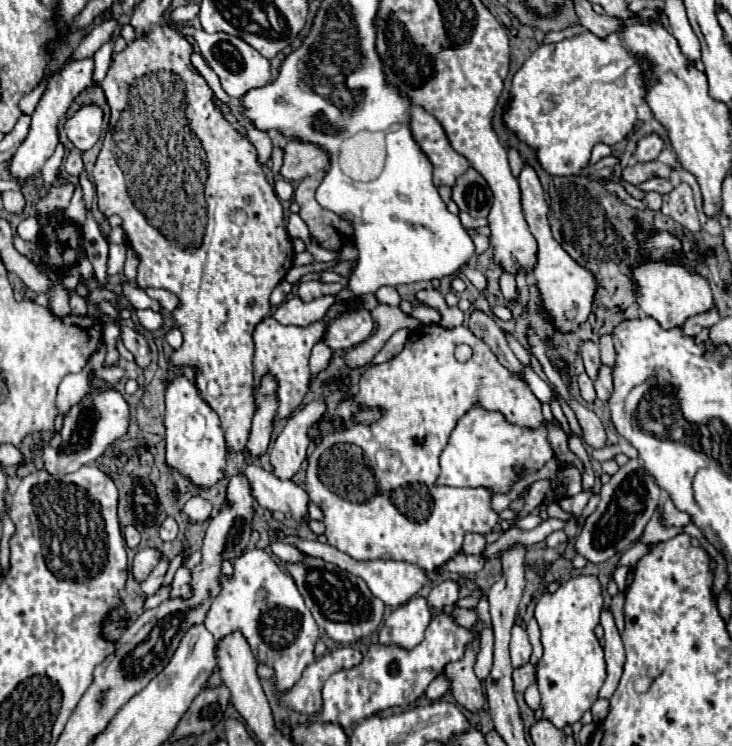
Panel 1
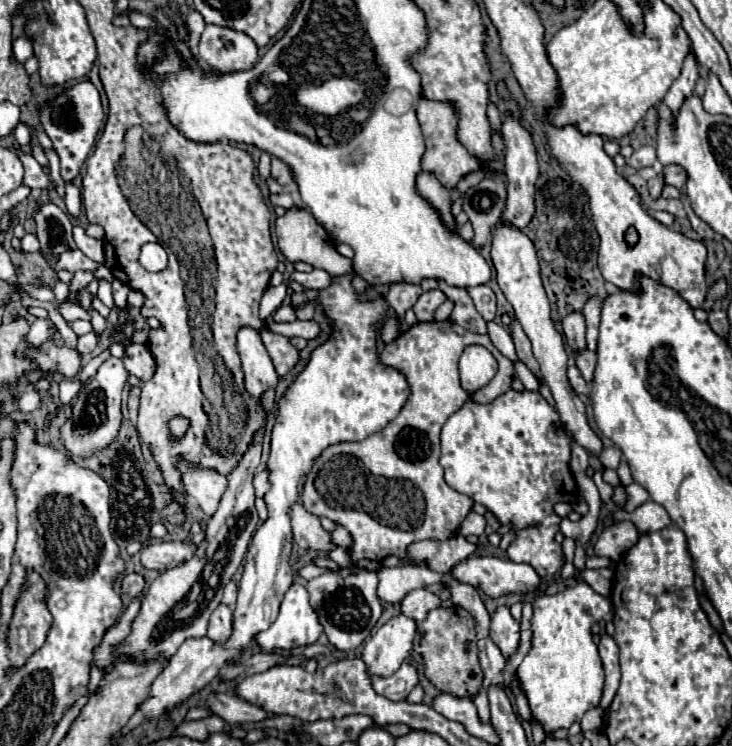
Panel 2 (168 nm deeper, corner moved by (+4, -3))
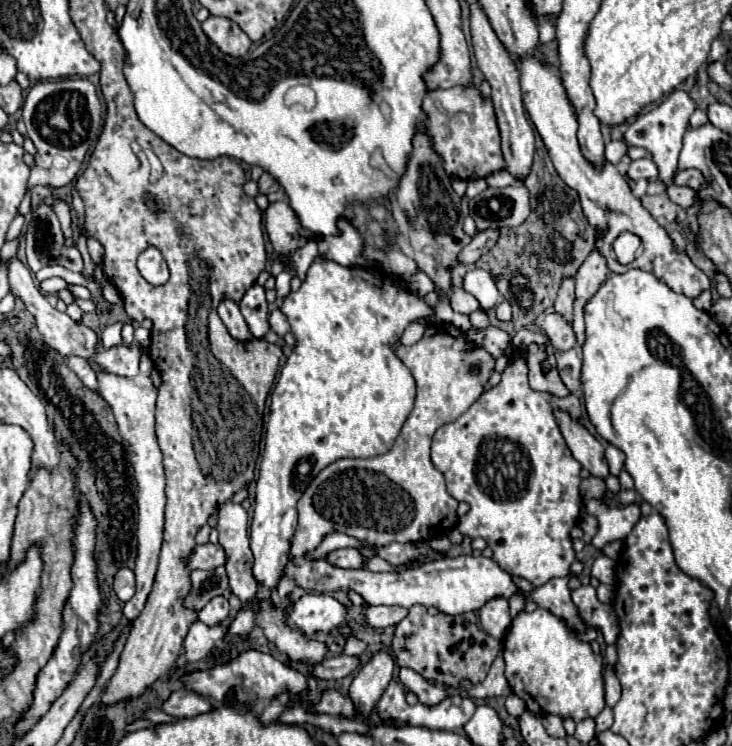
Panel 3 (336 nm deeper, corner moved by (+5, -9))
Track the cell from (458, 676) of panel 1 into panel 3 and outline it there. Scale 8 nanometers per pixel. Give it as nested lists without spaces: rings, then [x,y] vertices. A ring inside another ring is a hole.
[[[416,604],[408,608],[408,616],[396,624],[390,650],[398,666],[412,668],[430,682],[434,680],[444,686],[460,688],[462,678],[468,678],[474,684],[486,678],[490,664],[502,650],[502,642],[480,628],[474,612],[456,616],[438,612],[436,616],[430,616],[426,606]]]

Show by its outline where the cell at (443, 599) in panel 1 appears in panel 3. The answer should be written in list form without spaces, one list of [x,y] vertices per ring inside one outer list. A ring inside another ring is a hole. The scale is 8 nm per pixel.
[[[380,604],[380,606],[368,606],[364,618],[366,618],[368,626],[372,626],[372,628],[386,628],[386,626],[398,624],[406,614],[408,614],[408,610],[402,606]]]

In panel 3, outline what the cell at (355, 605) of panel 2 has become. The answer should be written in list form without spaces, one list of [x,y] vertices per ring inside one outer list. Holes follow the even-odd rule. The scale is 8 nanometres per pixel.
[[[344,628],[342,634],[346,636],[346,644],[344,644],[344,654],[350,654],[350,656],[360,656],[364,650],[366,650],[366,644],[356,640],[352,634],[350,634],[350,628]]]

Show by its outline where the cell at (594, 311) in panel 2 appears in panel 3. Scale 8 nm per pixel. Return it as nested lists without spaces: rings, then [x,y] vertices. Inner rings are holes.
[[[594,248],[580,270],[576,272],[576,296],[586,304],[586,300],[598,290],[598,286],[606,280],[608,276],[608,266],[604,256]]]

